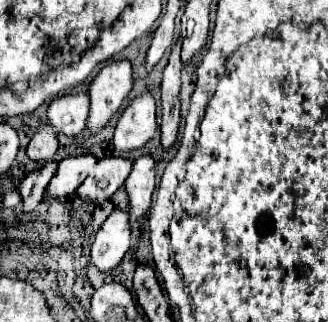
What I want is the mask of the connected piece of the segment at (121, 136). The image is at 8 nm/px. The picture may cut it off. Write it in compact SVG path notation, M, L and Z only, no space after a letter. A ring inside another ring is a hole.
M144 92L136 96L122 112L114 132L114 146L116 150L138 150L154 136L154 132L156 100L150 92Z

